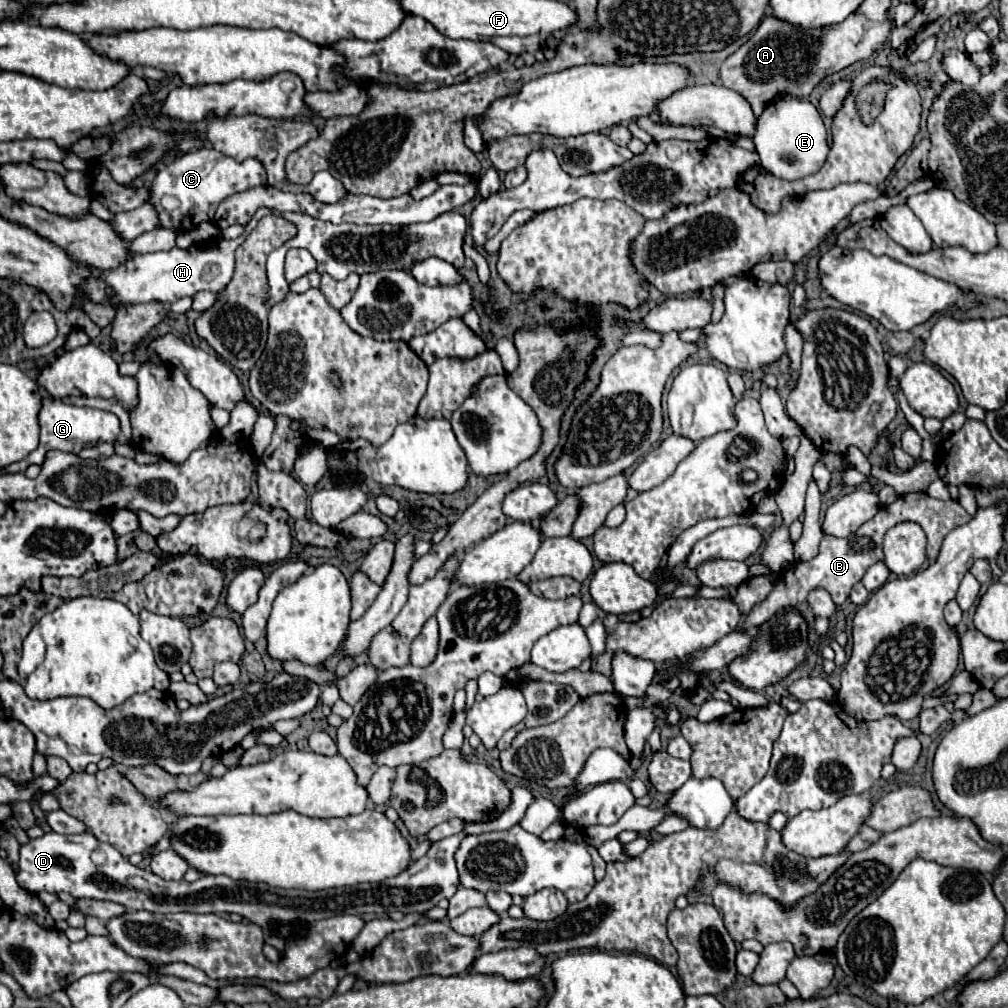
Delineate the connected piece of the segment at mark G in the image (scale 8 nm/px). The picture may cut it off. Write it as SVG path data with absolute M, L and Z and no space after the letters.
M44 399L42 409L40 409L40 429L42 431L40 431L38 449L32 451L24 461L8 465L8 469L4 469L4 473L26 471L28 465L42 465L48 451L62 451L62 453L78 455L88 445L96 445L102 441L112 443L120 433L120 419L110 411L92 409L92 407L78 407L78 405L64 403L62 399Z

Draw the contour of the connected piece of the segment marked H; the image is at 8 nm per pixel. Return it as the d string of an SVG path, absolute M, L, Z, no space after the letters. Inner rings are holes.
M262 207L256 211L256 215L252 221L245 227L245 231L238 239L208 239L208 241L200 241L188 249L180 249L174 247L170 251L158 251L158 253L146 253L146 255L134 255L132 259L128 259L124 265L120 265L120 269L108 269L108 271L100 271L102 279L98 281L88 281L88 285L84 287L86 295L100 303L100 301L114 301L120 305L128 305L128 303L150 303L150 301L160 301L160 303L174 303L186 295L196 295L198 291L214 291L220 293L228 287L228 283L232 281L234 275L234 251L236 247L246 239L260 219L268 213L274 213L268 207ZM106 285L112 287L114 295L108 297L106 295Z

